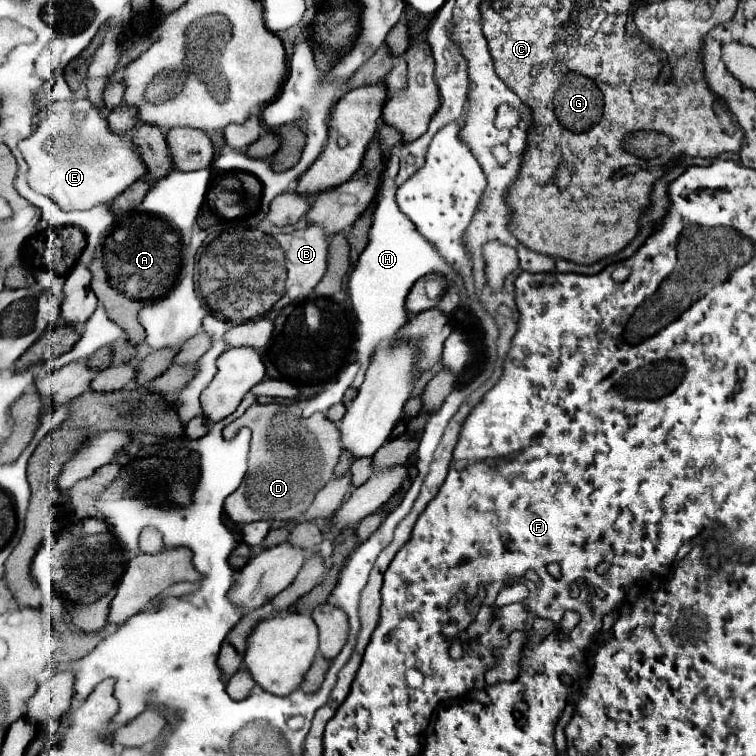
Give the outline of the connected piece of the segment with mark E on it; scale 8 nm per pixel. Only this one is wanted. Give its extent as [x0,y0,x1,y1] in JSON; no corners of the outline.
[19,97,147,211]

